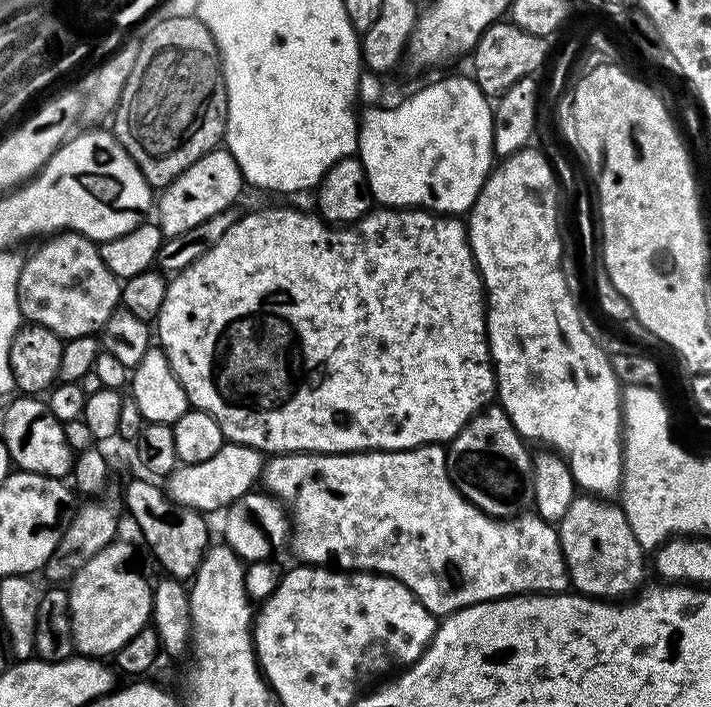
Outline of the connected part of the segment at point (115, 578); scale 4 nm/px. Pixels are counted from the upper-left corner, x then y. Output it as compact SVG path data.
M117 538L112 543L98 550L82 570L78 570L66 588L70 618L72 619L72 642L75 651L81 656L93 658L108 658L126 646L144 628L149 627L152 619L153 585L136 569L136 548L127 544L123 538Z

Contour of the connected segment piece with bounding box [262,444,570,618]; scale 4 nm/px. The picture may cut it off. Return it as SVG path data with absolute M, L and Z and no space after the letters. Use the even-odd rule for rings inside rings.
M423 444L420 448L407 448L401 452L342 452L339 454L290 452L273 455L264 466L262 473L263 487L269 493L274 490L280 490L284 494L284 488L288 488L288 480L298 480L294 488L302 488L302 492L306 496L306 498L302 498L302 492L300 492L300 502L302 502L300 510L302 510L302 518L304 518L302 522L304 522L306 532L334 532L334 536L342 536L342 538L332 538L334 544L338 544L338 540L340 540L340 546L342 546L342 570L359 570L361 572L376 573L376 544L388 544L388 540L393 534L398 538L406 538L412 533L422 538L456 540L456 544L452 544L452 548L444 548L444 552L448 552L448 556L444 556L444 552L440 552L440 560L444 560L444 568L448 568L448 576L456 576L456 580L452 580L452 584L456 584L456 596L440 596L440 600L432 600L432 614L437 618L443 618L451 614L451 612L456 612L459 608L465 608L471 604L481 604L487 600L502 600L506 596L519 596L521 594L560 594L569 587L568 563L564 560L564 551L560 545L559 531L549 521L535 514L521 514L513 516L511 520L497 520L488 516L482 510L475 508L452 485L452 479L448 477L448 458L445 449L440 444ZM392 516L396 520L408 520L408 528L396 528L394 532L394 528L392 528Z

